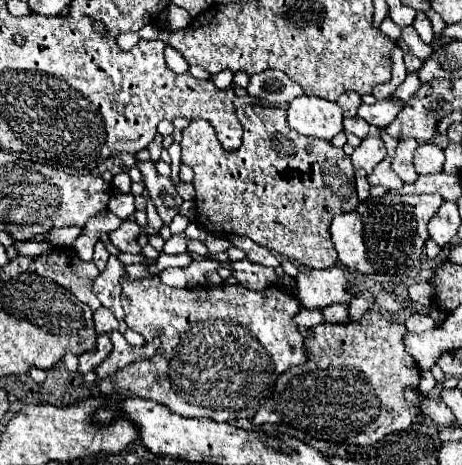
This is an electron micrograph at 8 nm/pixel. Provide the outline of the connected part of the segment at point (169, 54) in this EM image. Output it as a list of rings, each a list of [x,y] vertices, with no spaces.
[[[169,45],[165,47],[164,56],[167,66],[169,66],[175,74],[183,74],[183,72],[189,70],[189,64],[187,64],[187,61],[181,56],[181,53]]]

